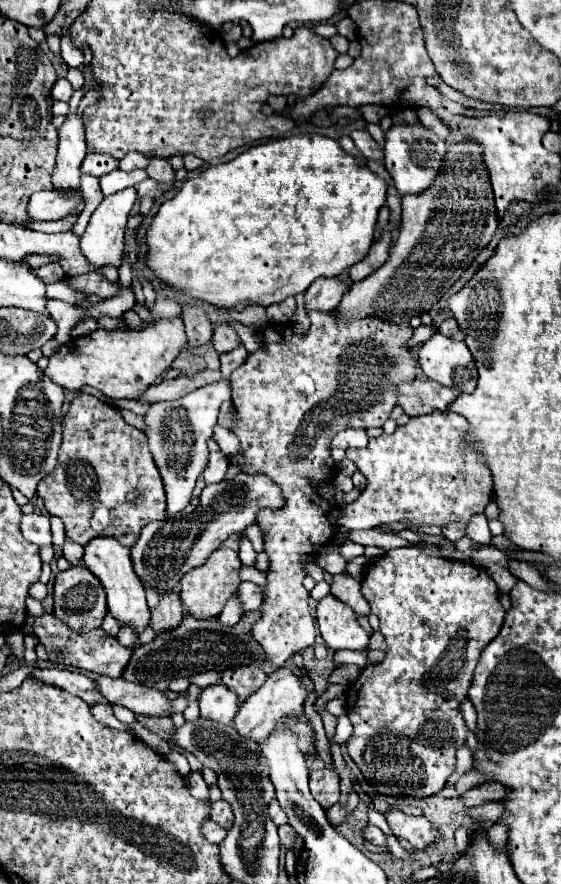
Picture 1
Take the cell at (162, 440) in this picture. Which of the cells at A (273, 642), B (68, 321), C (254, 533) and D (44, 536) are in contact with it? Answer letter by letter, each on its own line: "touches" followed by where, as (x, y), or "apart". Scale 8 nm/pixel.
A: touches (230, 389)
B: apart
C: apart
D: apart

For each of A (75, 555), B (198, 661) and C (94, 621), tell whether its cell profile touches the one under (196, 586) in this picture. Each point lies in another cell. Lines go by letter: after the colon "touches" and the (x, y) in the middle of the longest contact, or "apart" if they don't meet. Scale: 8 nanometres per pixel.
A: apart
B: touches (200, 618)
C: apart

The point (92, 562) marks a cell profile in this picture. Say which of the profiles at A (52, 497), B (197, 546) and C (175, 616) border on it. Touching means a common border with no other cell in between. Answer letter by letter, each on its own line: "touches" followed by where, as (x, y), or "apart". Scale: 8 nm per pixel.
A: touches (109, 536)
B: touches (135, 572)
C: touches (150, 617)

